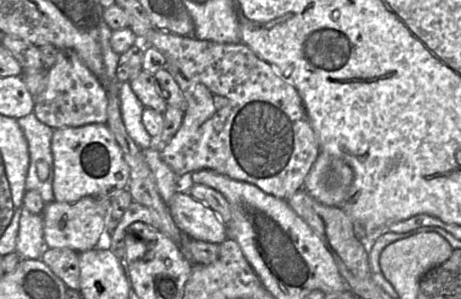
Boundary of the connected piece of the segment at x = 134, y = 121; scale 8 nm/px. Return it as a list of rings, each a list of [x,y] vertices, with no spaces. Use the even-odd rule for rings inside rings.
[[[121,83],[119,89],[122,121],[128,135],[141,149],[146,149],[155,145],[156,140],[148,134],[142,123],[141,117],[145,107],[134,94],[129,83]]]

